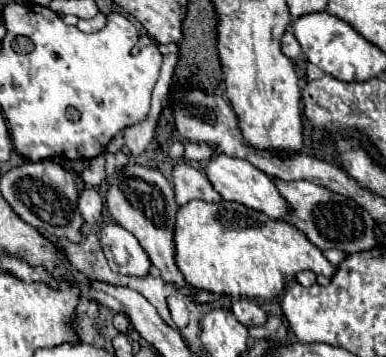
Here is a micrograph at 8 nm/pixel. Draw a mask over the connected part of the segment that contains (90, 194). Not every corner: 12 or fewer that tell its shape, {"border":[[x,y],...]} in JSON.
{"border":[[91,187],[79,195],[79,211],[93,225],[103,209],[103,197]]}

